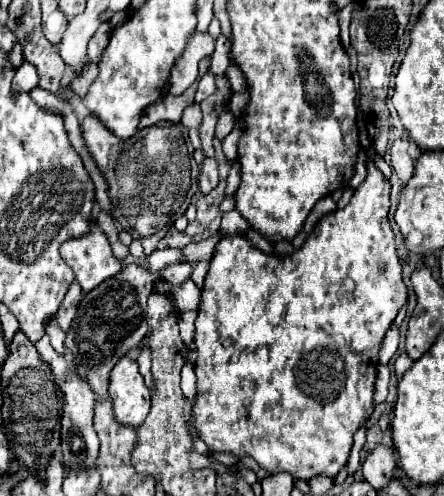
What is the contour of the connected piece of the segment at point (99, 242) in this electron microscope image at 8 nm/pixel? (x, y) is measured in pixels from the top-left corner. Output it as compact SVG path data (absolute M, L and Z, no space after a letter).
M92 226L82 238L66 240L60 246L60 256L74 270L74 278L82 292L90 292L102 280L122 270L120 260L112 256L110 244L98 226Z

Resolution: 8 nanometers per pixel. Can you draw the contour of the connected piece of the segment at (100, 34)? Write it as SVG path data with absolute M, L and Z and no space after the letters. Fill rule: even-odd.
M108 21L102 23L88 43L88 57L90 62L97 64L108 45L112 29Z

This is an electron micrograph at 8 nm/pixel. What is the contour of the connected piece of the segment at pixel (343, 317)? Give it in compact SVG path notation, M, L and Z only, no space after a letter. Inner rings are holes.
M370 158L368 176L356 188L350 204L326 214L314 226L312 234L306 238L306 242L300 246L300 250L296 250L292 256L276 258L272 254L264 254L262 250L250 246L248 238L242 234L224 236L218 242L214 256L210 260L210 270L204 280L202 302L198 308L196 332L194 332L198 360L194 364L196 398L194 398L194 406L192 406L192 418L194 418L194 426L200 434L200 438L206 442L206 446L212 452L232 454L236 458L250 456L266 472L288 472L288 474L292 474L292 478L302 478L302 480L310 480L318 474L326 474L326 476L334 478L346 466L354 432L374 412L374 380L376 380L380 344L384 340L386 330L394 322L398 310L406 304L406 296L408 296L406 286L402 282L402 266L396 256L394 232L388 224L388 208L390 208L388 194L390 194L390 182L382 176L380 170L376 170L376 166L372 164L372 158Z

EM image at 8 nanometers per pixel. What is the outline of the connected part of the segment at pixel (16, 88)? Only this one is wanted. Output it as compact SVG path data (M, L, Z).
M22 62L22 66L16 68L16 74L12 78L12 94L30 92L38 84L36 68L30 62Z

